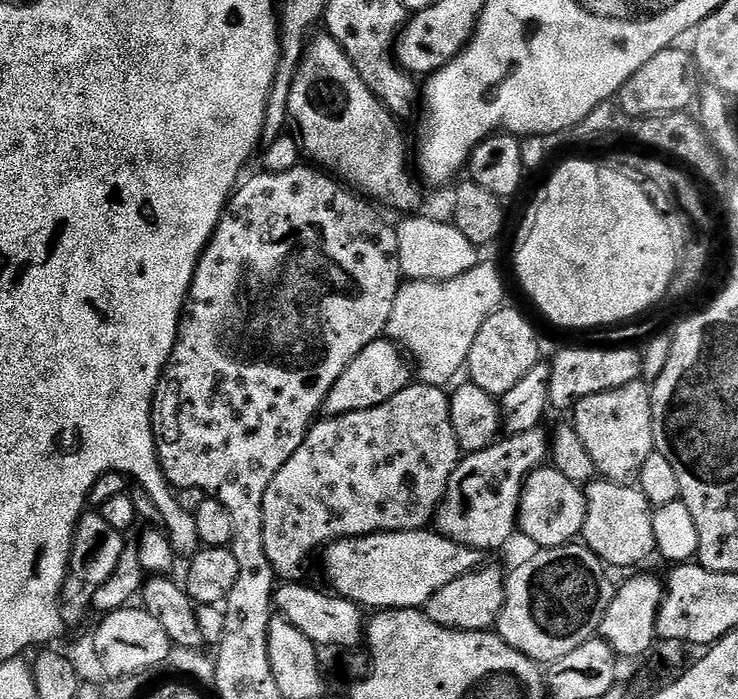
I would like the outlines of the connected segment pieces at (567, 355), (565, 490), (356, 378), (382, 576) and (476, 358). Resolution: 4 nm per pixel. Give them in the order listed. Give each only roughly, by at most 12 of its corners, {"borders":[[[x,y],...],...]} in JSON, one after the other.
{"borders":[[[564,348],[550,360],[549,405],[641,379],[632,348]],[[551,466],[529,474],[518,528],[537,549],[583,533],[581,485]],[[387,338],[375,340],[330,386],[323,415],[390,402],[414,372]],[[435,530],[375,532],[323,549],[337,596],[423,609],[481,567]],[[516,308],[478,330],[466,376],[501,397],[536,364],[540,340]]]}

